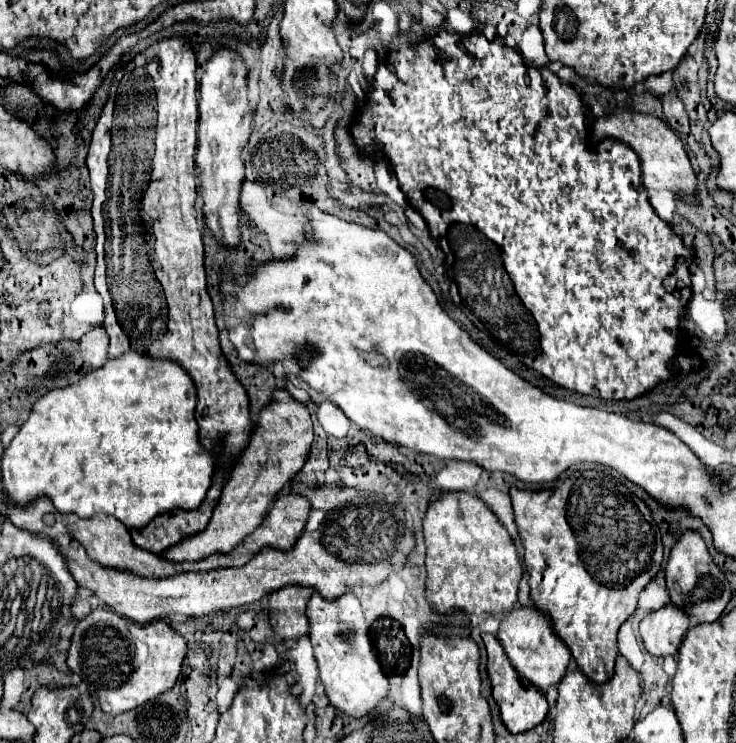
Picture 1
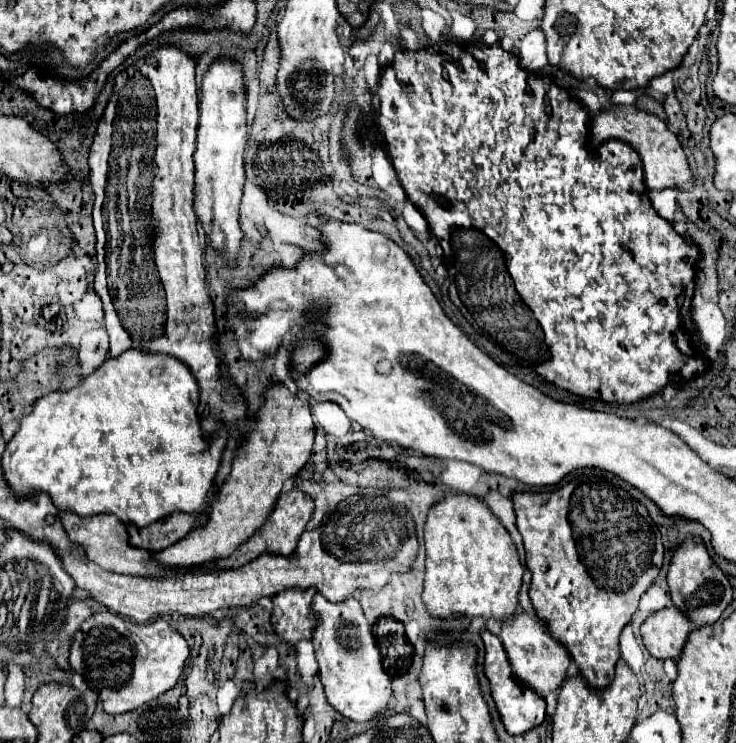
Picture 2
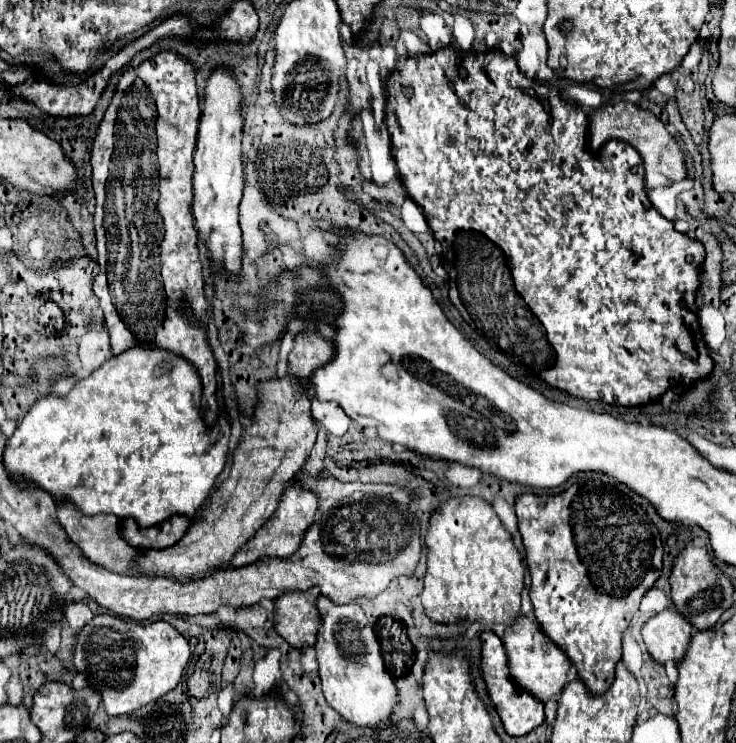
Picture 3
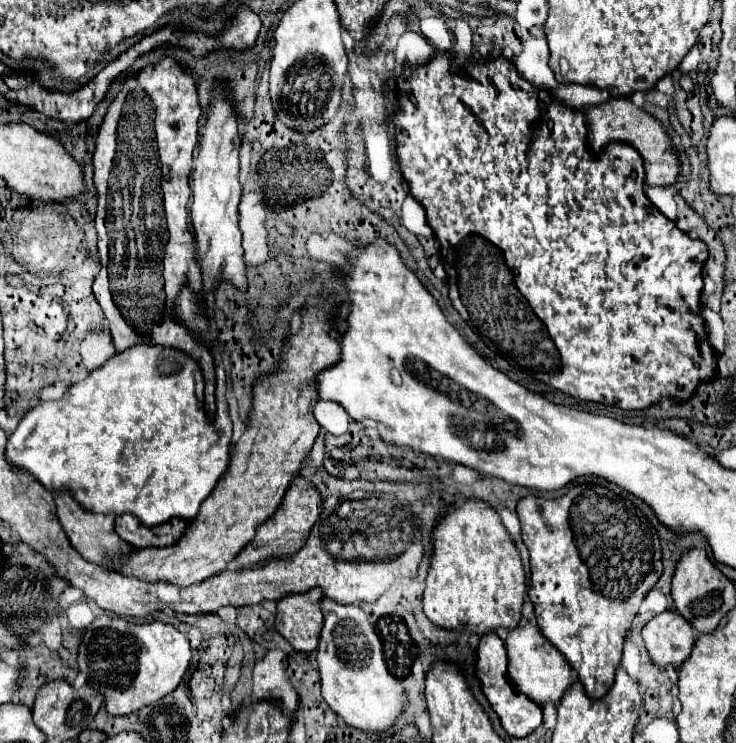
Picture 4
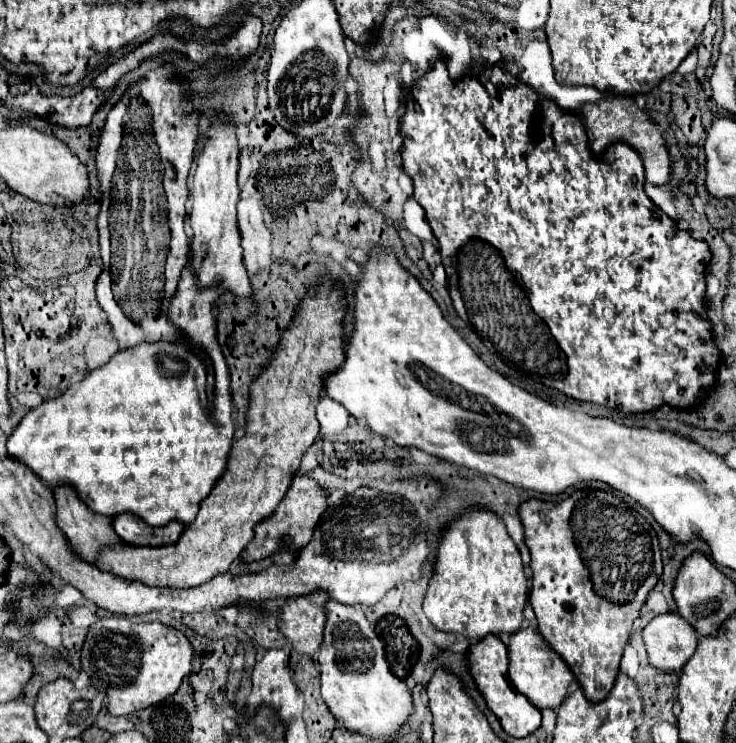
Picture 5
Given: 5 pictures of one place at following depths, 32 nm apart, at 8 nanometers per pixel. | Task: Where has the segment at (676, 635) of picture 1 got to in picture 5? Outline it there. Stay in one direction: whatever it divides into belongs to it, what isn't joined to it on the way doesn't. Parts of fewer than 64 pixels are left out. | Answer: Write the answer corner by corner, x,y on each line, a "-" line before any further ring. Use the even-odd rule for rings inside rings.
678,614
656,616
642,632
648,662
662,672
680,672
698,646
696,630

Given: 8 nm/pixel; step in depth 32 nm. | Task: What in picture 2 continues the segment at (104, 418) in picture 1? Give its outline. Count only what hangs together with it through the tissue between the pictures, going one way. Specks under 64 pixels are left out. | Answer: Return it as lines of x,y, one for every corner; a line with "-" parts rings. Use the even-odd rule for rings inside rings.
126,350
118,358
106,360
98,370
94,370
90,376
82,378
78,386
74,386
68,392
50,392
48,396
42,396
32,406
32,412
22,418
18,432
12,436
12,440
6,444
4,456
2,456
2,468
6,474
6,482
18,496
26,496
32,492
46,492
52,496
54,504
58,508
70,508
76,510
80,516
92,516
92,514
114,514
124,524
136,524
136,526
150,526
156,520
162,520
170,516
172,512
202,512
208,492
214,484
214,478
222,464
222,454
228,442
228,428
220,428
214,432
214,436
208,440
202,434
200,418
198,418
198,382
192,374
192,370
178,358
166,356
166,354
154,354
154,352
142,352
142,350

